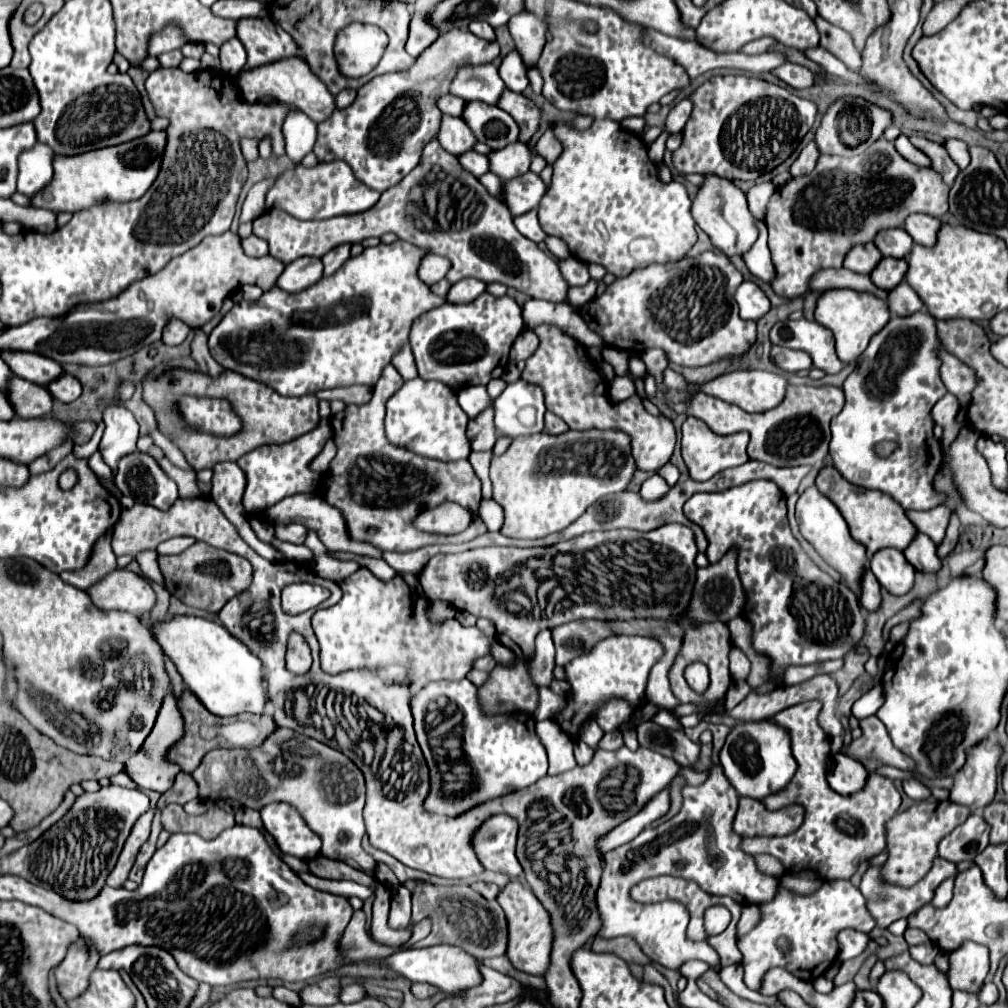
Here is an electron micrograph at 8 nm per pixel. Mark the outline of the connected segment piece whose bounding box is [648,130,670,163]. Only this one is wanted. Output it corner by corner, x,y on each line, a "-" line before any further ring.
663,131
659,137
648,148
648,157
651,161
658,163
663,161
664,152
666,150
665,143
670,136
667,131

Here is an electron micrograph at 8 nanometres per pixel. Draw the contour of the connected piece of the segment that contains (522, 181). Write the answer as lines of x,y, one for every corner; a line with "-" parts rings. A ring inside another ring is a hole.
523,173
509,181
503,181
501,201
507,205
511,215
523,215
525,211
539,205
545,195
545,185
539,175

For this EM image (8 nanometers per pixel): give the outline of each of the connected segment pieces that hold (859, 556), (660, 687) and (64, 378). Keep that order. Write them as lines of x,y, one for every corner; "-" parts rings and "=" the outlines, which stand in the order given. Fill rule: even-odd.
811,485
799,497
795,517
799,521
801,535
815,547
815,551
823,557
823,561
827,565
831,565
835,571
839,571
841,583
845,583
859,599
859,595
861,595
861,577
863,577
865,567
867,567
867,555
865,555
865,547
849,535
849,527
847,527
845,519
841,517
839,509
825,495
821,495
815,485
=
653,669
647,683
647,701
659,707
675,707
677,699
669,689
669,669
=
61,375
61,377
57,377
55,381
51,381
49,385
47,385
47,391
55,397
55,399
59,399
59,401
63,401
63,403
71,403
71,401
75,401
79,395
81,395
81,383
73,377
73,375

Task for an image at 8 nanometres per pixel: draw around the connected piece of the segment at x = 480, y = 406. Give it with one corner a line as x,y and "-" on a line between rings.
475,385
475,387
461,389
457,393
457,399
459,399
461,409
469,415
469,419
473,419
475,415
479,415
485,407
489,407
493,403
483,385

